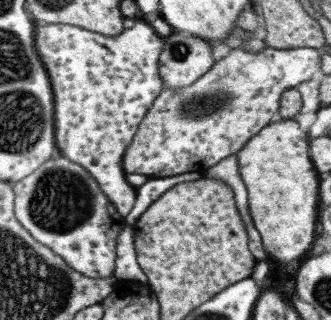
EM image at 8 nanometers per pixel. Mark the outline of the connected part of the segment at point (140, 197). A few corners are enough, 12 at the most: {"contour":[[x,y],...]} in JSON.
{"contour":[[205,172],[150,178],[138,187],[127,224],[134,225],[149,207],[176,184],[199,180]]}

